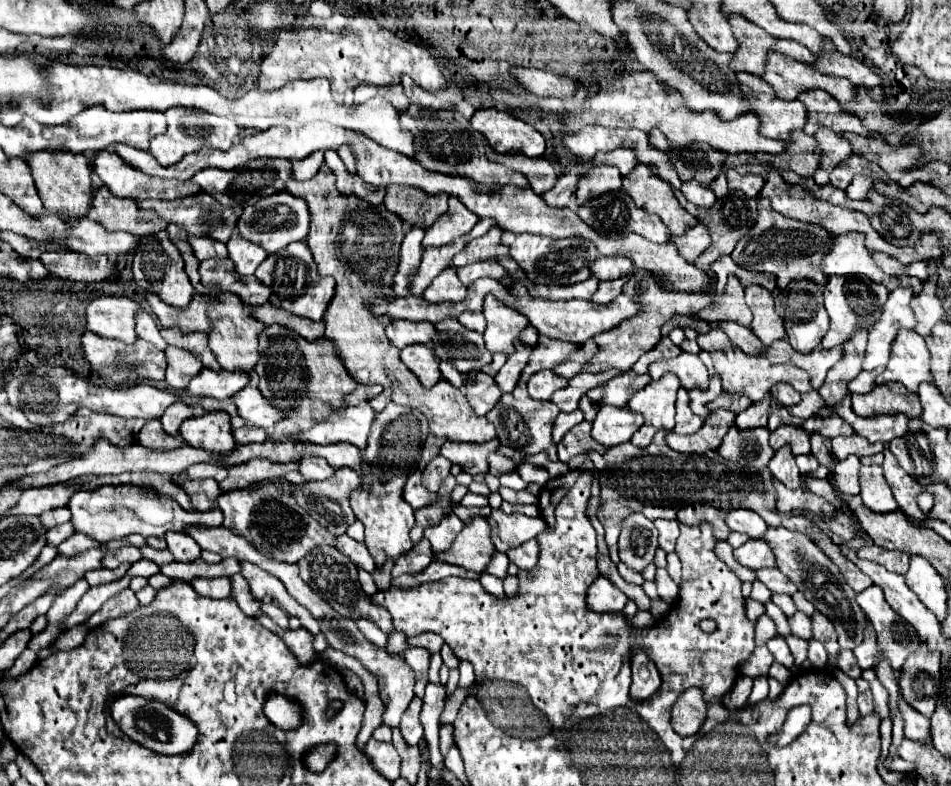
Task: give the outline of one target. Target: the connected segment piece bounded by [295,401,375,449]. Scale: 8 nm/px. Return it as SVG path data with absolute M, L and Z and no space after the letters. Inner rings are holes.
M365 401L357 407L347 407L331 413L323 423L303 431L303 435L295 435L295 439L317 443L317 445L333 445L333 443L351 443L359 449L367 447L367 435L371 423L375 419L375 411Z

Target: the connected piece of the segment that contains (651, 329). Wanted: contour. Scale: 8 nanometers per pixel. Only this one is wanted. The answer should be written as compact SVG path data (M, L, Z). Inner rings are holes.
M635 269L633 277L625 283L623 293L629 295L631 299L639 301L643 305L643 311L627 321L623 321L621 325L617 325L613 331L607 331L603 335L595 335L595 343L599 345L599 355L595 355L591 359L591 363L587 363L587 367L583 371L605 371L609 367L621 369L621 371L629 371L633 367L633 363L649 349L653 349L659 339L661 339L661 327L665 321L669 321L673 315L695 315L695 311L699 311L701 307L709 305L709 301L703 299L703 295L691 295L691 293L675 293L675 291L665 291L661 287L655 285L651 273L647 273L645 269Z

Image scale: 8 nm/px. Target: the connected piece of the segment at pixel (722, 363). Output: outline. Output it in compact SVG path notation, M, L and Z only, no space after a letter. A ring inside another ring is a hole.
M711 329L709 333L699 335L697 343L699 343L699 347L703 351L711 353L713 363L715 363L715 371L719 373L719 377L723 381L723 391L725 393L729 393L729 395L743 395L743 397L749 397L755 403L755 401L761 401L775 383L783 381L783 383L792 385L802 395L800 404L790 409L793 415L801 417L801 419L808 419L815 417L823 407L823 399L821 399L819 391L812 389L809 376L803 369L795 367L791 363L789 365L771 365L765 357L747 357L719 329Z

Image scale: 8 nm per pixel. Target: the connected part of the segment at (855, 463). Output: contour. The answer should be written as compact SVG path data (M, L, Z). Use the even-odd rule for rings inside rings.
M849 455L845 461L837 463L835 465L835 481L837 481L837 487L839 491L843 493L851 493L851 495L857 495L859 489L861 489L861 483L859 483L859 457L855 455Z

